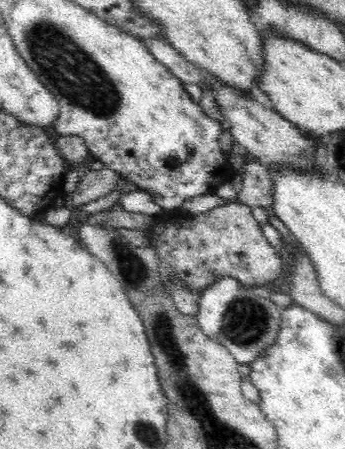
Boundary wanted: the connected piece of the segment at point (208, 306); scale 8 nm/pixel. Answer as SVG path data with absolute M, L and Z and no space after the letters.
M224 275L201 292L196 317L206 336L226 347L237 363L248 365L262 358L263 352L275 341L282 309L269 298L254 294L254 288L246 287L238 279Z

